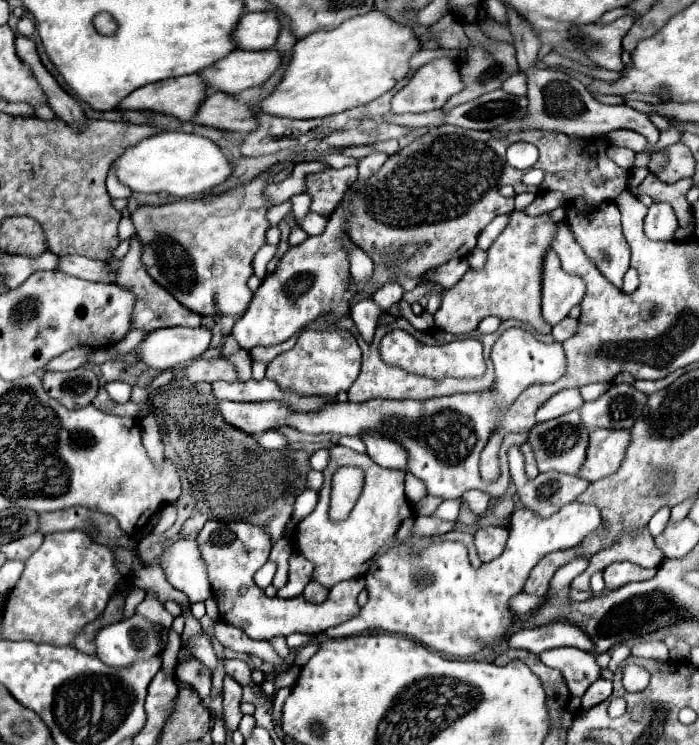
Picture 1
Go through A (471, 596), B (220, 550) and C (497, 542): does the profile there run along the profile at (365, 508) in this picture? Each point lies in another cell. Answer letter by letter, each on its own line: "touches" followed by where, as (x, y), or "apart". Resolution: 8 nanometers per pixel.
A: touches (452, 541)
B: touches (346, 580)
C: touches (476, 548)

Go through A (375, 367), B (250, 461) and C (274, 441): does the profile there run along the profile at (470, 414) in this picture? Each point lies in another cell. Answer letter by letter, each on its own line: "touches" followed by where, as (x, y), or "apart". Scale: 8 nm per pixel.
A: touches (448, 394)
B: touches (228, 423)
C: touches (267, 431)

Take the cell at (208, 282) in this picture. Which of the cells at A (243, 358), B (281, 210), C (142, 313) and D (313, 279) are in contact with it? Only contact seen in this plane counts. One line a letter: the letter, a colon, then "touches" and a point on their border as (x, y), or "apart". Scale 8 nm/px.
A: apart
B: touches (266, 218)
C: touches (160, 284)
D: touches (248, 305)

